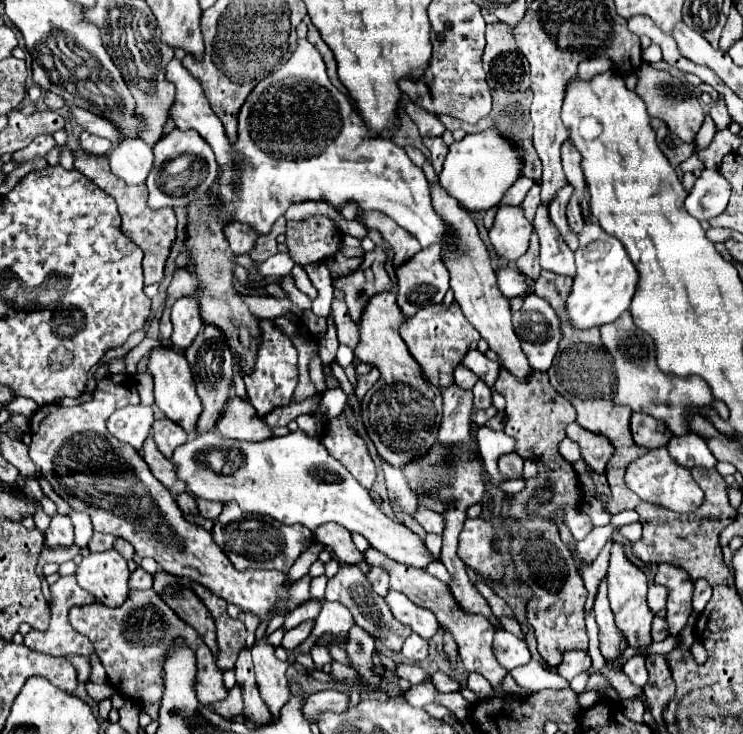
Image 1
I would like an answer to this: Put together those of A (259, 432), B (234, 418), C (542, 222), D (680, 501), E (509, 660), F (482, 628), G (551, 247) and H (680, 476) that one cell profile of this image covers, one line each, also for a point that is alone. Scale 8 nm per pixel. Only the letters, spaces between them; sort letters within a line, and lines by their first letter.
A B
C G
D H
E
F

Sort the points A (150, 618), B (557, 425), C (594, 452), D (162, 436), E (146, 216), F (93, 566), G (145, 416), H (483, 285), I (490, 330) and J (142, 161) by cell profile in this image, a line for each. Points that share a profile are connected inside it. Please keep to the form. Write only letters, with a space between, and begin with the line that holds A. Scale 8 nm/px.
A
B
C
D
E
F
G
H I
J

